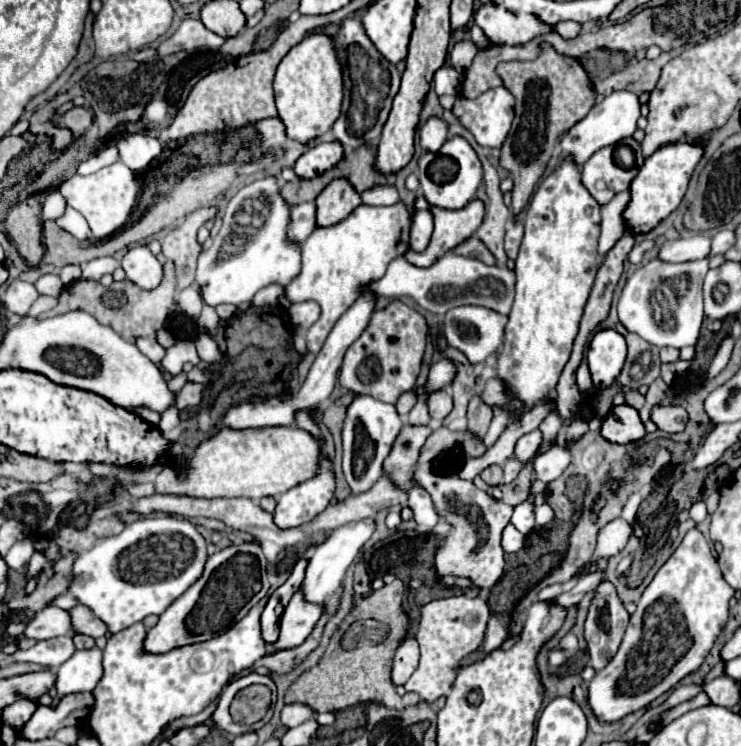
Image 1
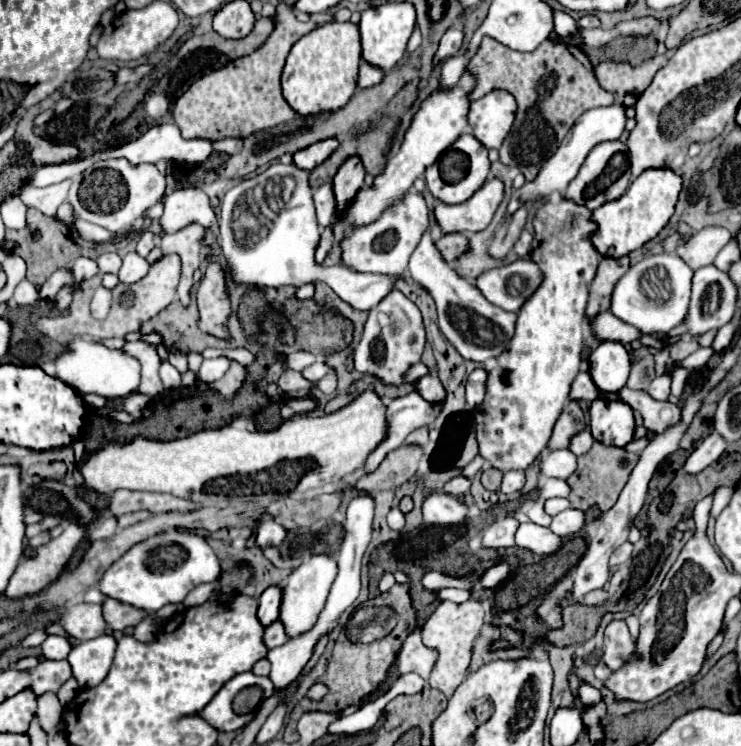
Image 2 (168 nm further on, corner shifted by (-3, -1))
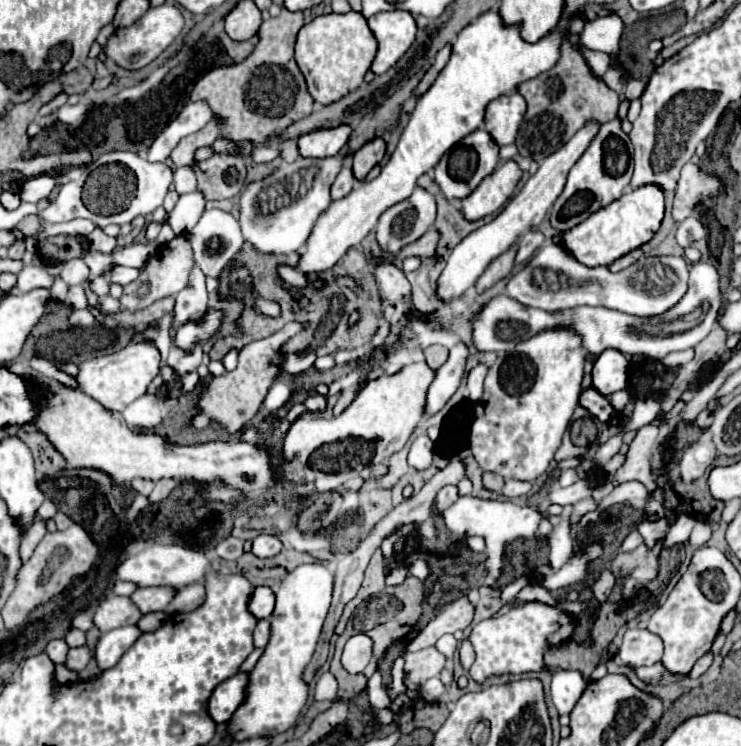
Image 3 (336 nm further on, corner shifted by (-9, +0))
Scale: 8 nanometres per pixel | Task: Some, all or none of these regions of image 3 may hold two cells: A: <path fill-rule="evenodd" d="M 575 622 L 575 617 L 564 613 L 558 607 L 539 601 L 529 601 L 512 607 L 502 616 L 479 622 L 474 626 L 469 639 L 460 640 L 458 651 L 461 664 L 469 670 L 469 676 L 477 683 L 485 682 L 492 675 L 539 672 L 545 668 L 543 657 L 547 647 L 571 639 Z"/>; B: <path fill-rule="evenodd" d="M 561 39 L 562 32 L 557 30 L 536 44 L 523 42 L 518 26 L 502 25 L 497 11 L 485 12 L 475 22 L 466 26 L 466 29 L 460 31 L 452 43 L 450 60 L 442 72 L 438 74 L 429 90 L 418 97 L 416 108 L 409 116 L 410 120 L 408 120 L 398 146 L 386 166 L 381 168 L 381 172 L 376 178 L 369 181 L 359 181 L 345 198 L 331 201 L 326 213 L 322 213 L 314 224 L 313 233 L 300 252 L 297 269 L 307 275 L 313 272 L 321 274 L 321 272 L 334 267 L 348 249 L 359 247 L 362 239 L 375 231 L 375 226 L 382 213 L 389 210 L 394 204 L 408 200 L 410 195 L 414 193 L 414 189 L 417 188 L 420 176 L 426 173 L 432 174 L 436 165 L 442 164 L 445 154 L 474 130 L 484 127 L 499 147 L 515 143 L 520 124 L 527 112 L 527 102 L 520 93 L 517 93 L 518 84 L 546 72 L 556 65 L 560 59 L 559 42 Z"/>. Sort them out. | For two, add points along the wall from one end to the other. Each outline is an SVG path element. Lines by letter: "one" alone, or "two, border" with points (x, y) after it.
A: two, border (469, 639), (474, 651), (474, 659), (469, 669)
B: two, border (516, 93), (502, 93), (492, 99), (485, 108), (482, 120), (483, 126)

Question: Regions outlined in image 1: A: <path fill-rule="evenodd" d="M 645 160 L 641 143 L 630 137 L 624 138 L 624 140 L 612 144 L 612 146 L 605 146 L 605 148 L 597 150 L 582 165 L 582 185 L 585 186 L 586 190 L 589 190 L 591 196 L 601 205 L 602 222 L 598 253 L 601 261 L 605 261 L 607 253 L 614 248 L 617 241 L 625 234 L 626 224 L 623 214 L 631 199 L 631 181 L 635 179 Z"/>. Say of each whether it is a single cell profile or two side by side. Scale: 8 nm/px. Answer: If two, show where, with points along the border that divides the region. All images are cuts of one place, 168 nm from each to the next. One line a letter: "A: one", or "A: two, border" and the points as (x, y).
A: two, border (629, 189), (623, 189), (601, 205)

